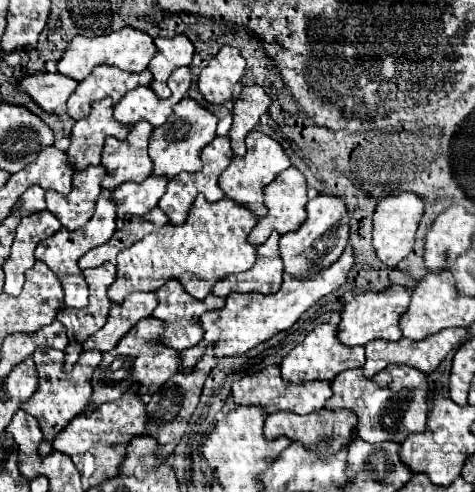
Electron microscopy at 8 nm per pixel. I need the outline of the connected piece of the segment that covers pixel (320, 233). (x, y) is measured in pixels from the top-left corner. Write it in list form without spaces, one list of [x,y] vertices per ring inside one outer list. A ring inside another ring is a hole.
[[[316,195],[306,203],[306,213],[308,217],[296,233],[286,233],[280,237],[280,257],[284,261],[284,271],[296,279],[308,279],[322,267],[330,267],[348,245],[348,211],[340,197]]]

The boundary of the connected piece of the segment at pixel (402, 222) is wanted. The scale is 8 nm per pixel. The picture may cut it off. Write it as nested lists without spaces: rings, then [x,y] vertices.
[[[400,193],[400,195],[390,195],[378,201],[376,213],[374,213],[374,237],[372,245],[376,249],[376,257],[386,265],[386,267],[396,267],[414,247],[414,235],[418,229],[418,221],[424,213],[424,201],[416,197],[414,193]]]

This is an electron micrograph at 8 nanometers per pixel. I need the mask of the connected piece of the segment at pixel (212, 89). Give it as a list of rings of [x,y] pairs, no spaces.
[[[224,45],[220,53],[202,69],[198,91],[208,103],[222,103],[232,97],[232,87],[242,79],[246,61],[236,47]]]

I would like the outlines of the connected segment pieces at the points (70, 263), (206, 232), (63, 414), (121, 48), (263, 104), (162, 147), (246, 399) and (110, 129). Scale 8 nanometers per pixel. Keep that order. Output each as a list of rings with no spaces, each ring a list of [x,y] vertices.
[[[102,189],[100,193],[100,199],[96,203],[96,211],[94,211],[94,217],[88,221],[88,225],[80,227],[78,231],[74,233],[68,233],[66,229],[60,229],[60,233],[40,241],[40,245],[36,247],[36,259],[46,263],[60,279],[62,283],[62,289],[64,289],[64,307],[84,307],[88,305],[88,285],[82,277],[82,271],[78,267],[78,259],[90,251],[92,247],[98,247],[102,243],[106,243],[112,233],[116,231],[116,203],[112,201],[110,197],[112,193],[108,189]]]
[[[196,197],[184,225],[176,227],[166,223],[164,229],[142,237],[120,253],[116,259],[116,281],[108,289],[108,299],[118,305],[134,291],[158,291],[170,279],[180,281],[184,291],[194,299],[204,299],[212,291],[214,283],[254,265],[256,247],[246,241],[254,225],[256,217],[252,217],[248,209],[240,209],[240,205],[232,205],[228,199],[208,203],[204,197]]]
[[[36,349],[36,353],[32,357],[36,363],[36,371],[38,371],[38,391],[26,403],[22,403],[20,409],[38,419],[38,425],[44,433],[44,443],[50,443],[64,429],[64,425],[68,425],[76,415],[82,413],[82,409],[88,403],[88,397],[92,393],[92,385],[88,385],[88,377],[72,379],[64,371],[64,367],[62,367],[64,353],[58,349]]]
[[[124,27],[120,31],[114,31],[110,35],[100,35],[100,37],[76,35],[68,43],[62,59],[58,61],[58,73],[66,75],[74,81],[82,81],[84,77],[88,77],[88,73],[92,73],[92,69],[96,65],[114,65],[114,67],[130,71],[130,73],[140,73],[148,67],[148,63],[152,61],[154,55],[156,55],[154,39],[148,33],[132,29],[132,27]]]
[[[258,85],[244,87],[240,91],[240,97],[232,107],[232,129],[228,133],[234,155],[244,157],[244,153],[246,153],[244,139],[258,125],[260,117],[268,111],[270,103],[272,103],[272,99]]]
[[[184,97],[178,105],[174,105],[174,111],[168,117],[168,121],[162,127],[156,127],[150,137],[148,151],[154,161],[152,175],[162,175],[162,177],[172,179],[182,171],[188,171],[188,173],[200,171],[202,169],[200,151],[216,137],[216,123],[218,119],[210,111],[202,109],[190,97]]]
[[[266,367],[260,373],[246,375],[232,385],[232,397],[236,405],[258,405],[266,415],[278,411],[292,411],[298,415],[308,415],[324,407],[326,399],[330,399],[330,383],[328,381],[310,381],[308,385],[284,385],[280,377],[280,367]]]
[[[108,97],[104,101],[92,103],[92,113],[86,119],[80,119],[72,127],[72,143],[66,151],[68,161],[76,171],[82,171],[90,165],[100,163],[100,149],[106,141],[106,137],[124,139],[128,135],[128,129],[122,125],[116,125],[116,119],[112,115],[112,101]]]

